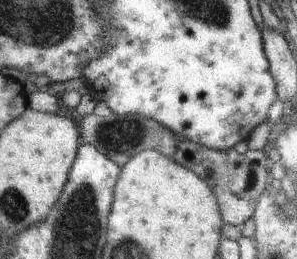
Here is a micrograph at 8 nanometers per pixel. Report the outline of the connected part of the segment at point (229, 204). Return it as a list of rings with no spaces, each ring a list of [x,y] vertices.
[[[185,140],[177,143],[176,153],[172,159],[208,182],[208,186],[217,198],[223,223],[241,227],[251,219],[259,198],[269,188],[270,162],[265,150],[247,150],[239,154],[235,149],[211,149],[201,143]]]

